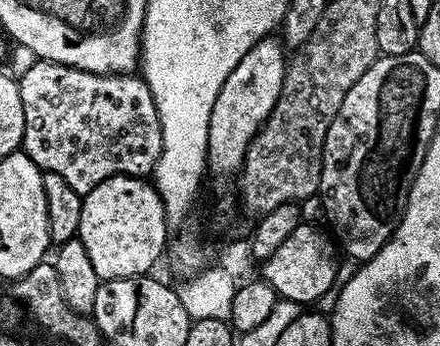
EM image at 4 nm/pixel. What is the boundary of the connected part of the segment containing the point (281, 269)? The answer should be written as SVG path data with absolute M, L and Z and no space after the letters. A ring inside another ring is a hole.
M301 223L267 260L261 261L261 279L268 281L283 300L301 306L313 305L320 297L335 287L336 259L330 253L331 241L318 233L313 224ZM330 243L330 244L329 244Z

